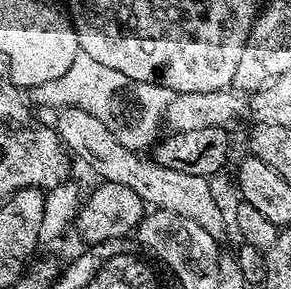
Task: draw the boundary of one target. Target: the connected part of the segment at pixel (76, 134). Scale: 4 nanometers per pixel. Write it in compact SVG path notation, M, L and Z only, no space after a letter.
M62 109L56 117L55 128L66 150L76 160L78 157L91 172L98 173L101 181L123 183L123 187L131 187L131 191L135 191L135 195L139 195L146 206L154 210L171 211L183 219L191 219L215 239L221 239L224 235L225 225L227 229L227 213L221 210L221 205L209 186L212 185L210 178L186 175L183 171L170 171L167 167L154 164L151 159L143 161L140 152L123 147L95 115L88 114L85 110Z

